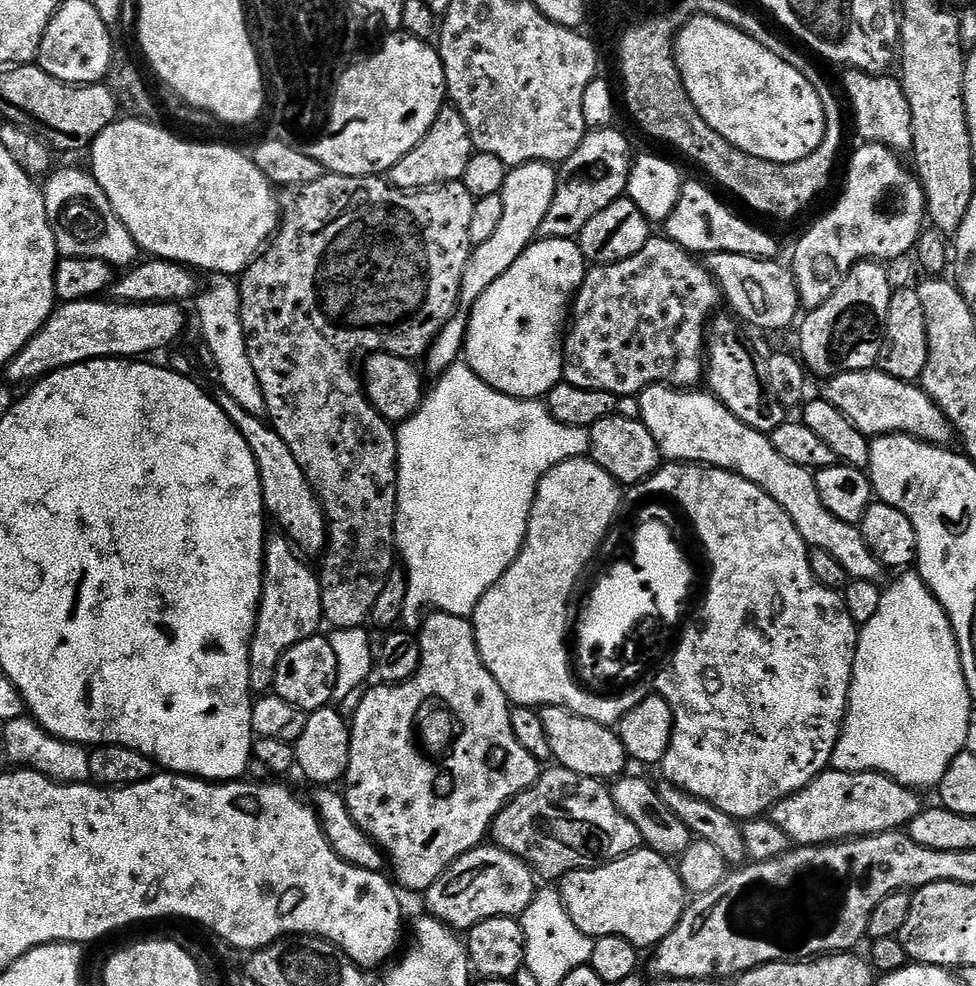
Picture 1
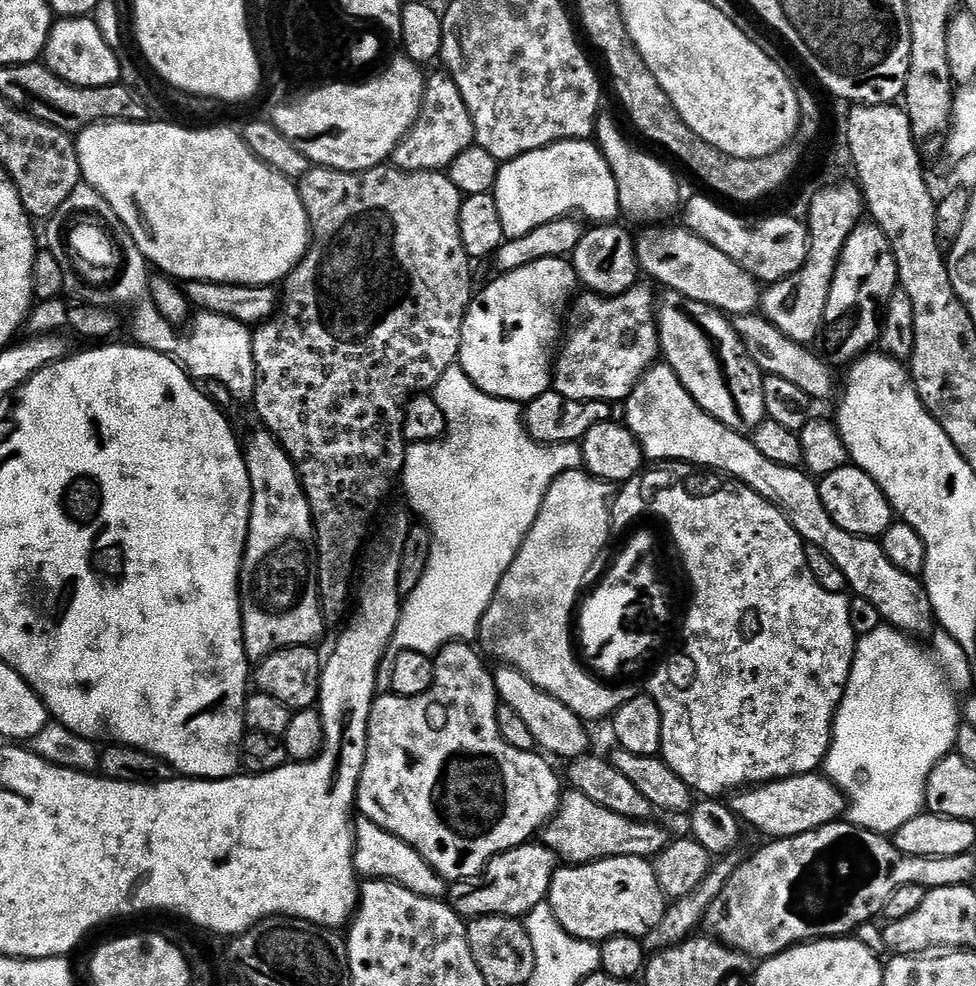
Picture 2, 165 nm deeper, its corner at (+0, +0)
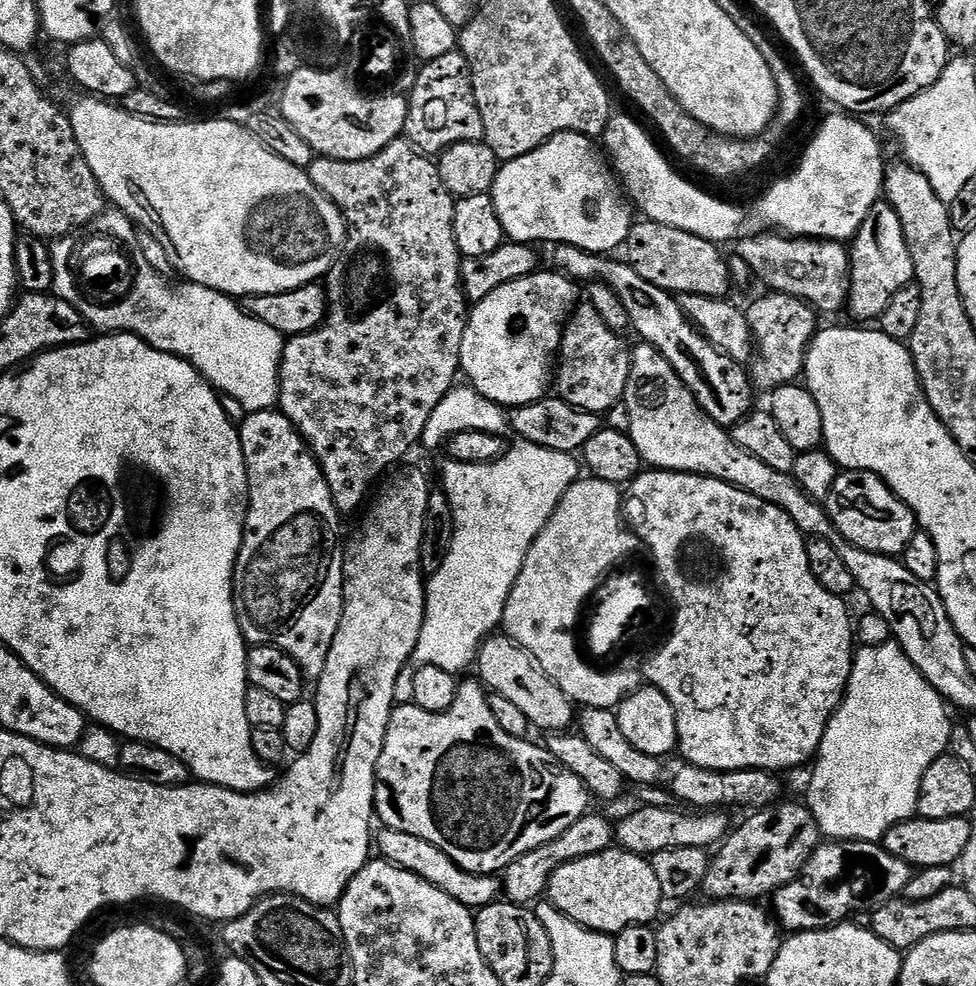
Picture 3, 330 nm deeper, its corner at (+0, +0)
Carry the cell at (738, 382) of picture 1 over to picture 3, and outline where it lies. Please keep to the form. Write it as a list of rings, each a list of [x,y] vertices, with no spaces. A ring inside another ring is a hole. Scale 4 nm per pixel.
[[[569,244],[551,249],[552,260],[559,271],[577,282],[603,282],[614,290],[628,315],[629,325],[640,335],[639,339],[652,344],[670,362],[670,366],[682,378],[682,382],[692,391],[700,409],[712,421],[721,426],[734,426],[753,411],[752,392],[754,385],[745,365],[724,356],[684,315],[680,301],[673,293],[662,290],[646,278],[642,278],[627,262],[620,264],[616,258],[605,258],[595,252],[583,252]]]

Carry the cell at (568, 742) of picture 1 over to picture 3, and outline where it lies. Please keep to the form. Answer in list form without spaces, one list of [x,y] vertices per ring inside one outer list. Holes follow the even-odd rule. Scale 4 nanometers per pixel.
[[[496,634],[484,641],[480,646],[478,668],[480,664],[479,679],[485,689],[491,690],[495,695],[514,702],[522,714],[526,714],[529,725],[533,729],[541,728],[544,734],[560,734],[571,729],[574,724],[574,705],[566,694],[562,694],[560,687],[553,682],[538,666],[538,662],[524,648],[509,640],[507,635]]]

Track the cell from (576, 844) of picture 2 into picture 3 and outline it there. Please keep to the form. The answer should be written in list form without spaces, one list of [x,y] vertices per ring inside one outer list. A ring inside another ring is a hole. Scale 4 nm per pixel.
[[[679,807],[640,808],[632,812],[621,824],[614,828],[614,836],[619,847],[626,852],[632,852],[635,856],[650,858],[656,852],[662,850],[674,850],[675,848],[702,848],[711,849],[719,845],[727,837],[730,831],[730,823],[723,811],[720,810],[681,810]]]

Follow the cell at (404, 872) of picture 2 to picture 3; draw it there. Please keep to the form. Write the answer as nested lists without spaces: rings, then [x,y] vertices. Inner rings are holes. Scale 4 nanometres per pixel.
[[[384,826],[379,829],[374,844],[379,855],[389,864],[405,868],[410,874],[438,886],[442,894],[450,894],[450,898],[454,898],[454,902],[462,902],[462,906],[479,910],[488,904],[497,903],[501,895],[502,884],[495,875],[483,876],[462,870],[462,866],[458,866],[442,850],[438,850],[438,846],[425,842],[423,838],[414,838],[414,834],[402,834],[402,830]]]

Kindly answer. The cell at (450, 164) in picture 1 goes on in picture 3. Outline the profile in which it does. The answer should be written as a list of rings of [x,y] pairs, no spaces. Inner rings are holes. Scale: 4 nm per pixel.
[[[459,50],[434,58],[423,65],[416,76],[412,96],[407,97],[408,117],[404,136],[413,148],[429,158],[439,157],[445,148],[455,144],[475,144],[483,141],[484,127],[474,102],[472,75],[468,72],[466,58]]]

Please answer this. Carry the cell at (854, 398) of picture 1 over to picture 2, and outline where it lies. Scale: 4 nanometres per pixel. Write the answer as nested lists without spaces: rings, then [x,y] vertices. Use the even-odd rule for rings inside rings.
[[[749,314],[735,317],[734,332],[735,335],[740,337],[743,347],[748,355],[752,357],[761,373],[777,376],[778,378],[786,378],[786,382],[794,382],[794,386],[799,386],[800,389],[806,390],[806,394],[816,402],[826,399],[831,394],[831,370],[833,371],[833,369],[819,355],[816,357],[811,352],[813,350],[811,347],[786,338],[786,334],[782,334],[782,330],[775,328],[769,320],[764,319],[763,315]]]

